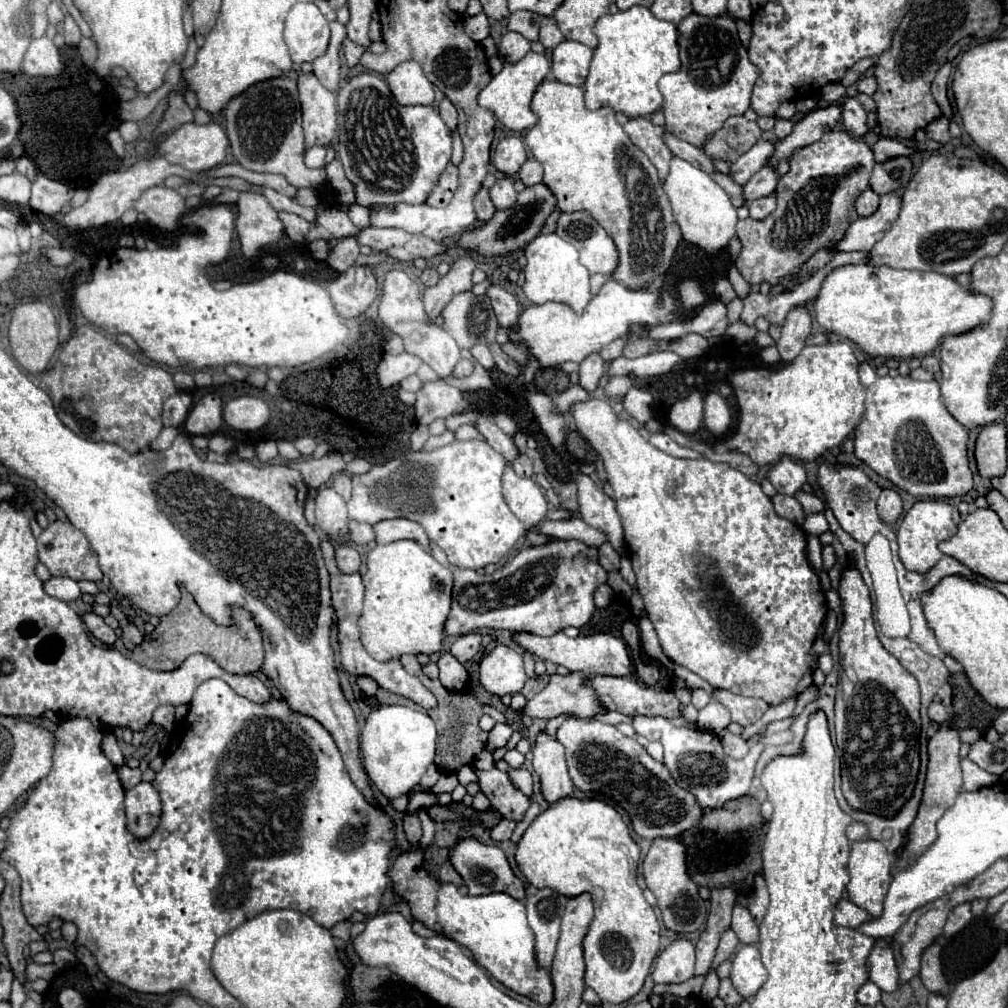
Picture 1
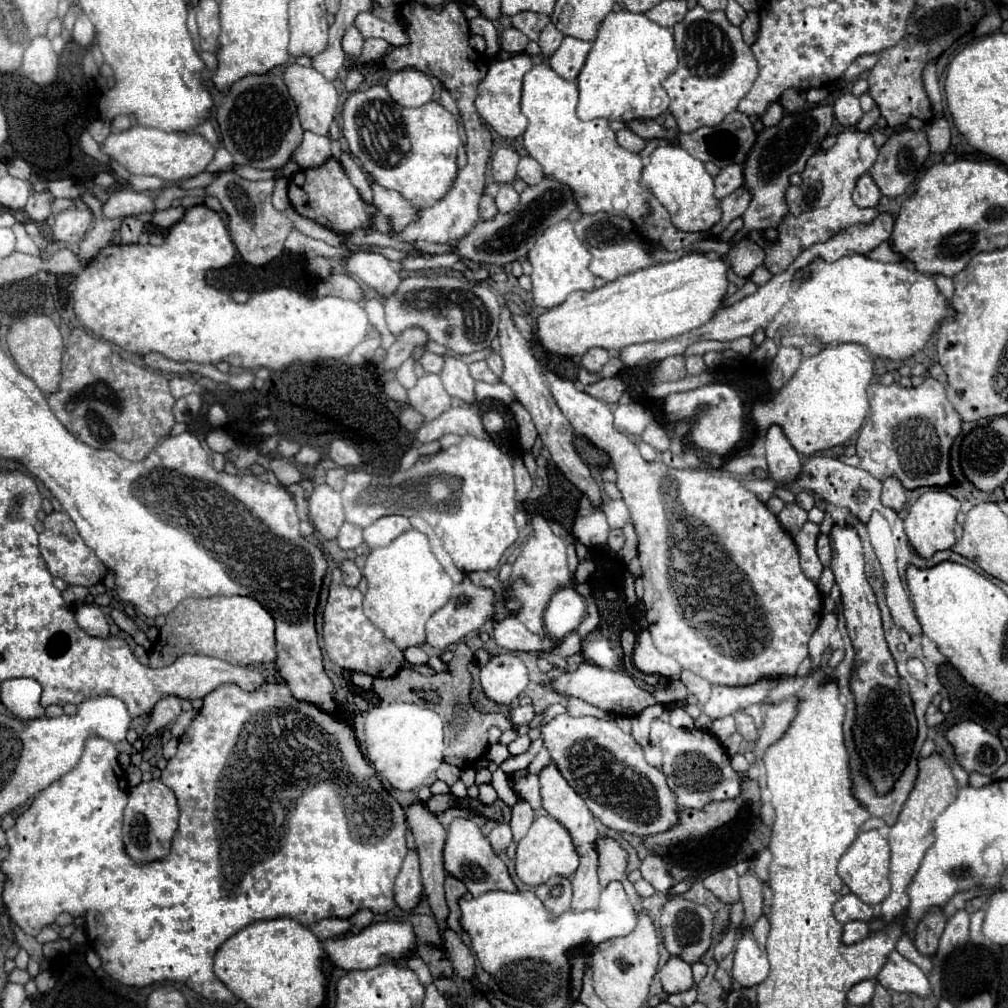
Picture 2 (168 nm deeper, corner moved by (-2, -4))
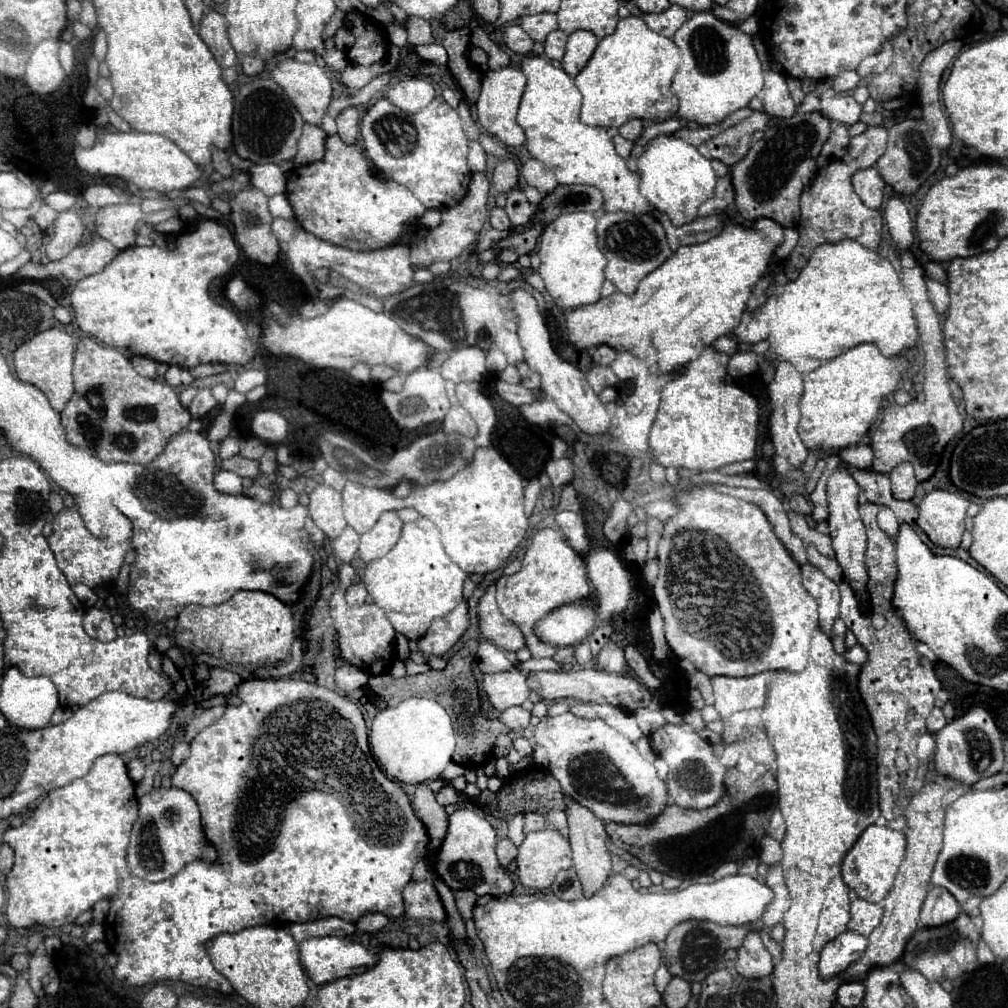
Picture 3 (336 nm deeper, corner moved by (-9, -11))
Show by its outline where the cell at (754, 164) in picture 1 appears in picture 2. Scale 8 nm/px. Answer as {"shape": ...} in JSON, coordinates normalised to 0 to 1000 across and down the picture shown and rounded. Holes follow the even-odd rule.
{"shape":[[[735,164],[717,166],[715,172],[709,176],[709,195],[711,197],[721,195],[729,188],[733,188],[737,182],[739,182],[739,174],[737,174],[737,166]]]}

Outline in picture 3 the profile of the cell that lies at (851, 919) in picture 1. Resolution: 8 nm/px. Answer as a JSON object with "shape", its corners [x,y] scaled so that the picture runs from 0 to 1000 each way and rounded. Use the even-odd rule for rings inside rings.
{"shape":[[[849,891],[843,897],[843,907],[845,907],[845,911],[841,915],[841,923],[851,925],[855,929],[861,929],[873,917],[875,901],[871,897],[867,897],[867,895]]]}

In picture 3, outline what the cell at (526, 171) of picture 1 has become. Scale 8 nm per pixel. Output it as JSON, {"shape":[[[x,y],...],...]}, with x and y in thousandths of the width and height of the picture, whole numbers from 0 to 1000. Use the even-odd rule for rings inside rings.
{"shape":[[[524,157],[518,163],[516,173],[518,173],[522,183],[534,187],[538,192],[544,192],[546,188],[550,188],[554,185],[554,181],[550,177],[550,171],[544,165],[540,165],[538,161],[534,161],[532,157]]]}

